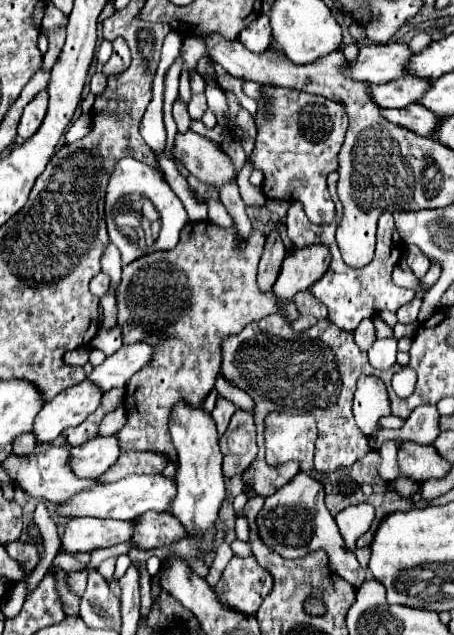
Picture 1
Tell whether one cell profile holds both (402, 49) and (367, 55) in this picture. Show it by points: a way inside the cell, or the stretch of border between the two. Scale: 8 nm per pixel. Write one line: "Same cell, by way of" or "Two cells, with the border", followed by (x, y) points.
Same cell, by way of (385, 51)

